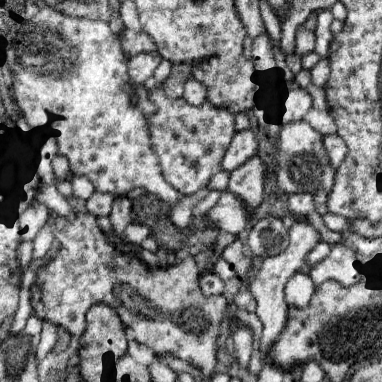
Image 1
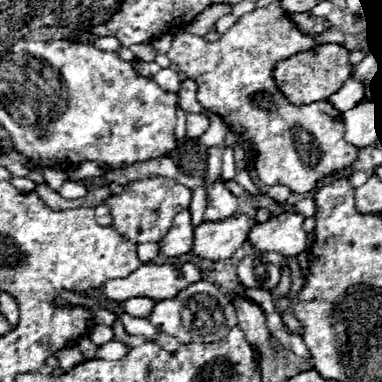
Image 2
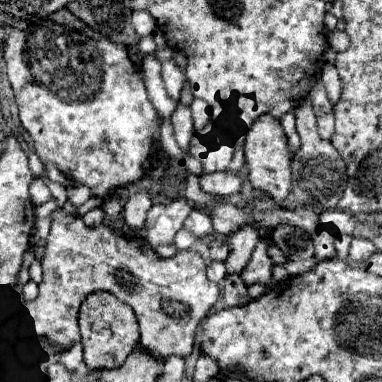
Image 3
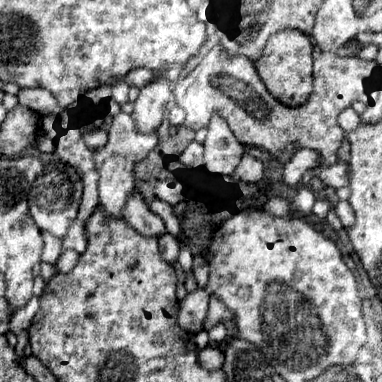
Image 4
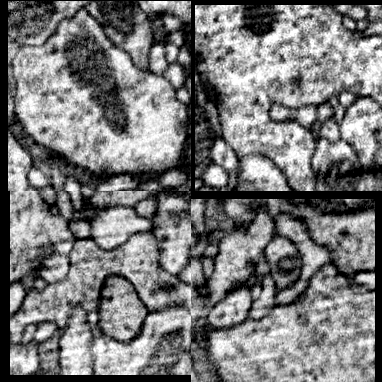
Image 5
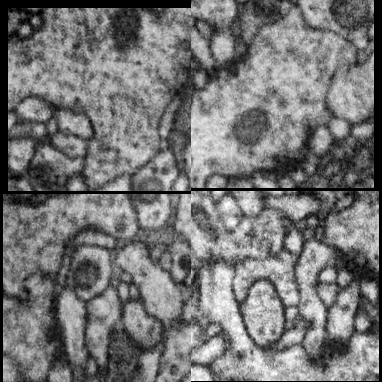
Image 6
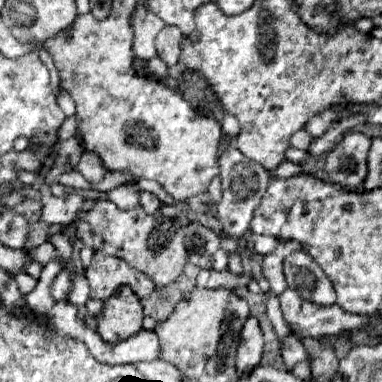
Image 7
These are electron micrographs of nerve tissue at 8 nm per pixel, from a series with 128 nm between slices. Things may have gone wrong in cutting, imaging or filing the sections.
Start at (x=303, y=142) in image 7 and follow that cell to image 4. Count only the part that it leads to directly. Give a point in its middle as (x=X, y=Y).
(x=51, y=250)

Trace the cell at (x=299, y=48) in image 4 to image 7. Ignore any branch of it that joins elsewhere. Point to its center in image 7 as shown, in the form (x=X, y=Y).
(x=121, y=318)

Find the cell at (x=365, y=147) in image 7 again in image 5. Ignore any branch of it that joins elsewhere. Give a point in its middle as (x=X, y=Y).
(x=338, y=171)

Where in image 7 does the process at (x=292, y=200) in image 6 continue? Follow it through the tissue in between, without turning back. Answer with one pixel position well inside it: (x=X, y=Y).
(x=65, y=210)

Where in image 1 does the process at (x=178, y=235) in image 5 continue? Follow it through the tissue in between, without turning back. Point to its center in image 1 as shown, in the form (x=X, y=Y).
(x=229, y=216)

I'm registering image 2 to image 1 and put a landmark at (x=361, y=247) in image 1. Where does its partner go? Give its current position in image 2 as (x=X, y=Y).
(x=283, y=344)

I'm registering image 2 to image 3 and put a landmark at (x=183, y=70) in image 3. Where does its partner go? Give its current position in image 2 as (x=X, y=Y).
(x=70, y=211)

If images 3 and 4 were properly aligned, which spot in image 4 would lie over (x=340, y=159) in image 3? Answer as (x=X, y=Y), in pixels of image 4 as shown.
(x=39, y=206)

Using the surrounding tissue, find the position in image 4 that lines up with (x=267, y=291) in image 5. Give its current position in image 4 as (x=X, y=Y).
(x=119, y=89)

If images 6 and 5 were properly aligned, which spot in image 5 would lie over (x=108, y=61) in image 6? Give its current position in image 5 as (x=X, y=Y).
(x=285, y=59)

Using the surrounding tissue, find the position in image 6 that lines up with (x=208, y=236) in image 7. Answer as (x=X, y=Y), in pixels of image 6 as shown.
(x=176, y=239)

